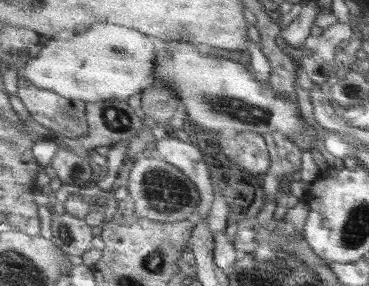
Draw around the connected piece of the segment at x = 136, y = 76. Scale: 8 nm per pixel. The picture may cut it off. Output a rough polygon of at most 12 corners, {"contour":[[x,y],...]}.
{"contour":[[100,24],[19,70],[72,100],[127,101],[154,74],[146,34]]}

